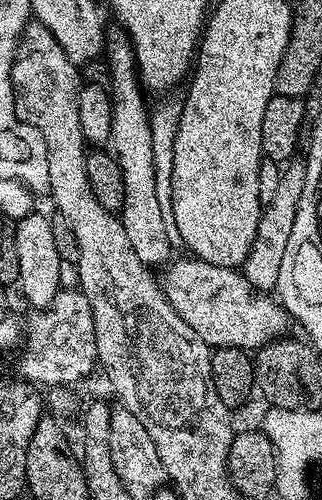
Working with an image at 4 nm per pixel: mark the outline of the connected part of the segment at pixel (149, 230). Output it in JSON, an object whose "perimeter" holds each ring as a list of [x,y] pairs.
{"perimeter":[[[123,30],[109,34],[106,39],[106,56],[108,55],[108,75],[112,78],[110,94],[112,98],[112,134],[110,147],[121,167],[122,179],[125,181],[125,201],[118,218],[130,237],[130,245],[138,261],[149,268],[156,269],[167,264],[173,258],[174,249],[166,237],[165,220],[162,208],[158,206],[158,196],[154,177],[154,145],[152,144],[152,125],[150,107],[144,104],[145,88],[140,81],[140,72],[136,65],[136,51],[132,40]]]}

